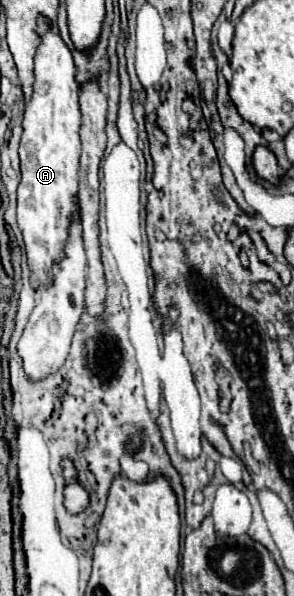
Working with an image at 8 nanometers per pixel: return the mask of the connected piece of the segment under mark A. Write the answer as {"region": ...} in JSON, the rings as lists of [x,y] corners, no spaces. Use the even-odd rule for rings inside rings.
{"region":[[[45,16],[37,18],[37,36],[41,44],[35,56],[35,82],[33,96],[25,102],[23,136],[19,146],[21,158],[21,184],[17,188],[17,222],[23,232],[25,250],[31,266],[33,288],[47,284],[47,266],[61,258],[67,238],[71,212],[77,210],[77,170],[79,170],[79,82],[75,80],[77,68],[69,46],[63,42],[57,28]]]}

